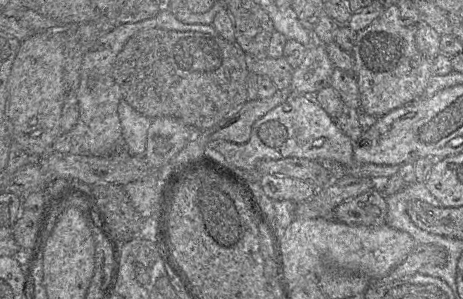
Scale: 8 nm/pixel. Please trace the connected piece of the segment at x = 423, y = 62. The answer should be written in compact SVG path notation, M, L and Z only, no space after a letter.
M398 5L384 9L365 29L357 32L351 55L354 59L353 76L360 92L359 111L375 117L423 97L432 73L432 60L417 49L416 25L406 25L400 18Z

